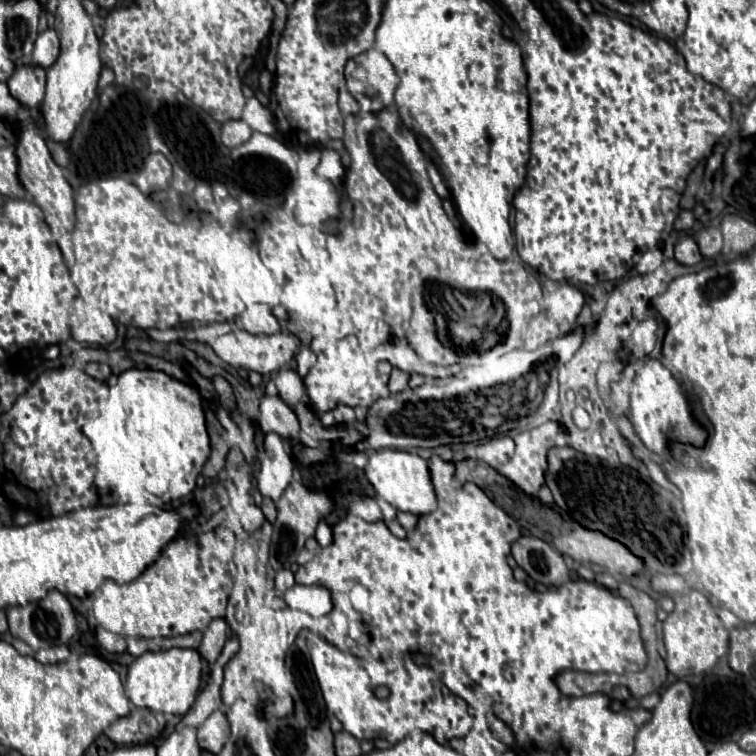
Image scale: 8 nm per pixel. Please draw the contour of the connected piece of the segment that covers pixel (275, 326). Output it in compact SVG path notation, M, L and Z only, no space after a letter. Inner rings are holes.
M270 307L248 309L240 315L240 323L250 335L274 335L280 331L280 321L272 315Z

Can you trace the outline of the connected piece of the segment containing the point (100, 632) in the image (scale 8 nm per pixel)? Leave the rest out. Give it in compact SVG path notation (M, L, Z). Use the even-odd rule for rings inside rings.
M96 627L96 639L98 639L98 643L100 643L106 651L110 651L110 653L122 653L122 651L126 649L124 637L114 635L114 633L110 633L110 631L102 629L102 627Z

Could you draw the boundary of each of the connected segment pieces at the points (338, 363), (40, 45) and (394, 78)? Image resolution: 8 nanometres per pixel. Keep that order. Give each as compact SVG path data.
M352 335L334 341L318 355L318 361L304 377L304 387L308 391L308 405L316 411L316 415L334 409L338 403L348 407L370 407L376 399L390 395L388 379L392 369L394 367L388 361L370 365L358 347L358 339Z
M46 29L46 31L38 35L38 39L34 41L34 51L32 51L32 63L42 69L48 69L56 61L58 49L60 49L56 31L54 29Z
M370 49L352 57L346 65L346 87L360 103L362 111L378 113L394 101L394 91L400 79L378 49Z

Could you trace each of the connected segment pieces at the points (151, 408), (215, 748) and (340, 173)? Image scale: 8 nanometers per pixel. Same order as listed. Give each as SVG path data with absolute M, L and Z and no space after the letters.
M128 369L118 377L118 383L110 387L110 399L106 411L97 416L90 411L80 423L82 433L88 437L92 449L96 449L96 473L94 485L100 489L98 505L121 505L145 502L155 507L166 507L168 503L186 497L196 487L196 477L210 455L210 439L206 433L206 419L202 409L200 393L184 385L162 371L150 369Z
M214 711L198 729L198 741L200 747L218 755L226 743L230 735L230 725L228 725L228 717L224 715L224 711Z
M322 149L322 159L318 165L318 175L324 179L330 179L340 187L344 177L344 167L340 161L340 155L334 149Z

